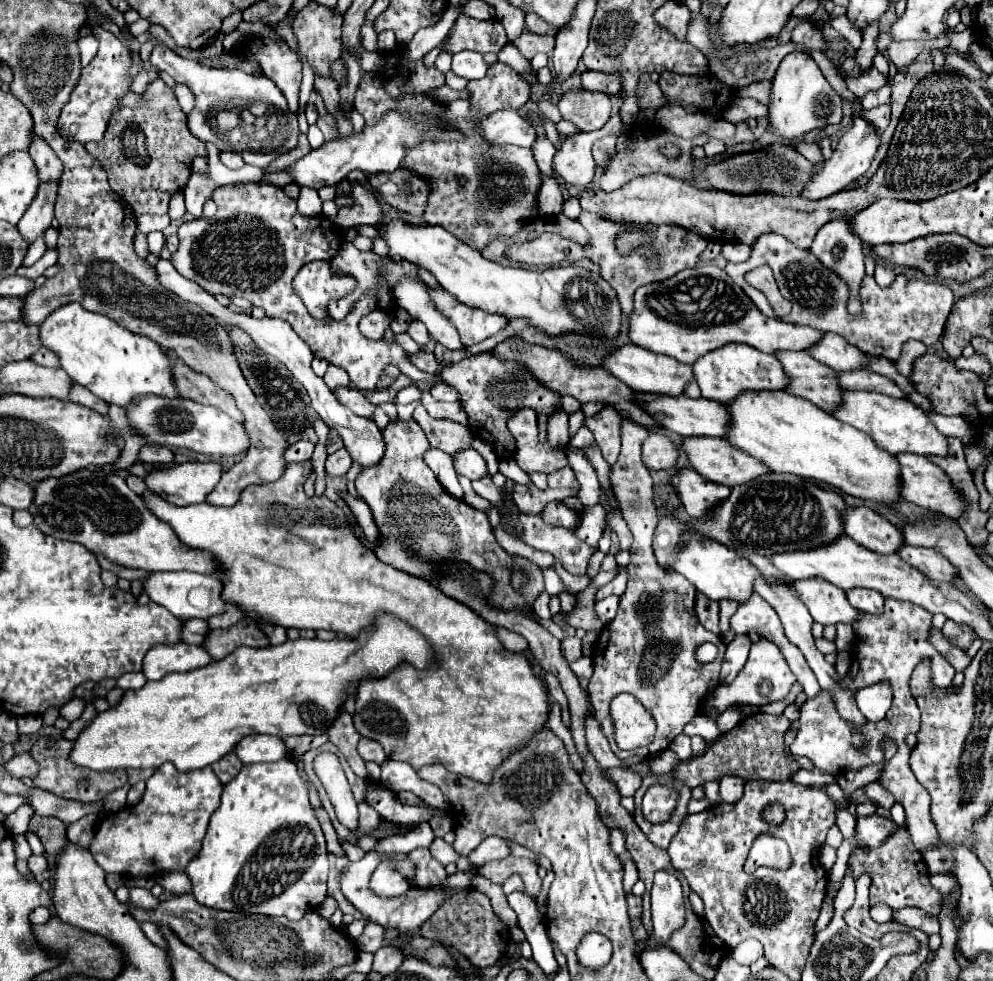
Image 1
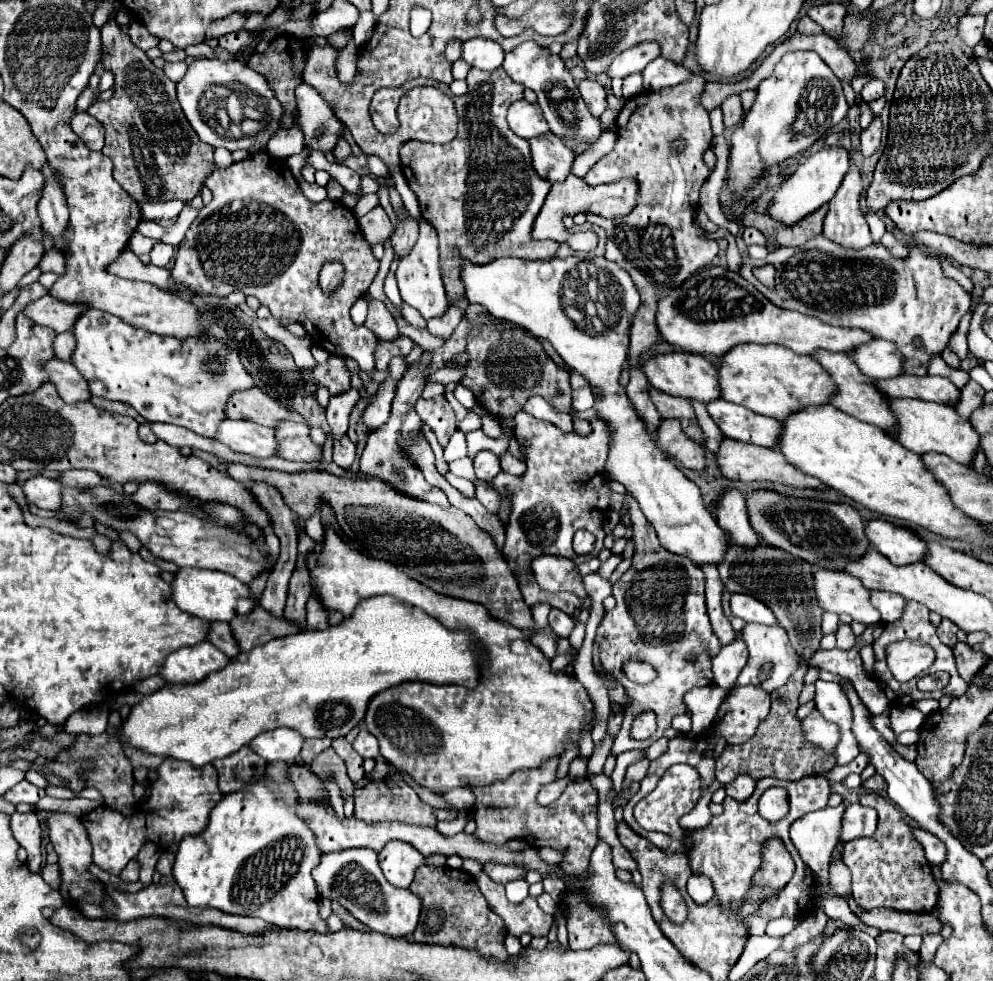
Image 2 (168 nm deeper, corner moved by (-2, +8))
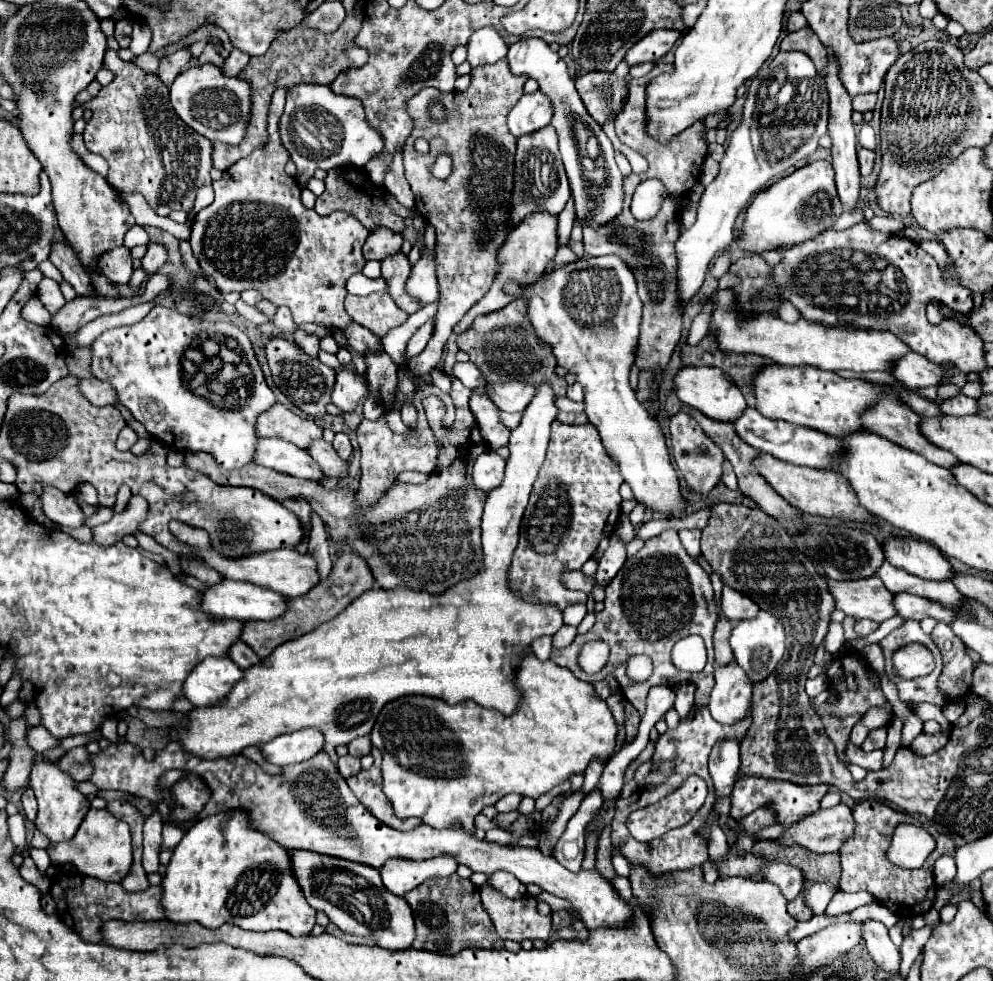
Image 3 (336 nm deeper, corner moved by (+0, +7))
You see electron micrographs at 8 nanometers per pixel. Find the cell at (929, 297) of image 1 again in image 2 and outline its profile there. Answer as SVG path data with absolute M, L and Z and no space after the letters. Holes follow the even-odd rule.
M819 233L817 237L809 239L803 247L779 247L771 251L769 257L763 261L743 259L741 277L753 283L769 301L773 301L781 309L793 309L817 317L829 325L859 327L877 339L893 341L897 349L903 353L905 371L909 375L921 375L921 377L927 375L929 359L933 355L943 353L949 337L959 327L961 317L971 309L971 293L965 291L953 279L943 277L939 257L929 253L925 247L913 247L905 259L899 259L891 255L891 251L881 243L857 251L857 249L845 249L843 245L837 245L835 241L829 241L823 233ZM763 265L773 265L777 269L775 289L767 289L755 279L753 269ZM915 339L921 339L921 347L915 347Z

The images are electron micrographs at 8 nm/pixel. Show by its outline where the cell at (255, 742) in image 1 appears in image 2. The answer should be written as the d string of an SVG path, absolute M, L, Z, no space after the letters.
M279 727L275 731L265 731L261 735L257 735L249 747L261 755L267 763L275 763L275 761L293 761L301 747L303 747L305 737L301 737L295 729L287 729L287 727Z

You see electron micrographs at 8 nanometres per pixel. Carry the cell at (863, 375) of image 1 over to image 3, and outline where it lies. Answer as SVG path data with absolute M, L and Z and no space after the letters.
M957 394L947 400L935 400L935 404L943 414L951 414L951 416L967 416L977 412L977 400L967 398L963 394Z

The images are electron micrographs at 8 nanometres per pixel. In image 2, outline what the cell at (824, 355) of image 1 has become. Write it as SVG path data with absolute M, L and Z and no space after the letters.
M875 339L875 341L867 343L867 345L857 347L849 357L855 359L859 369L865 375L869 375L871 379L877 379L877 377L885 379L885 377L905 375L903 357L901 357L899 349L891 341Z

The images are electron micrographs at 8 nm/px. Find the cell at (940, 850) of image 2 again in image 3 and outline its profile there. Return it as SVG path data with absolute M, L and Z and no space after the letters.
M953 856L939 858L935 862L935 866L933 866L933 874L935 874L937 884L945 882L945 880L953 880L953 876L955 876L955 860L953 860Z

